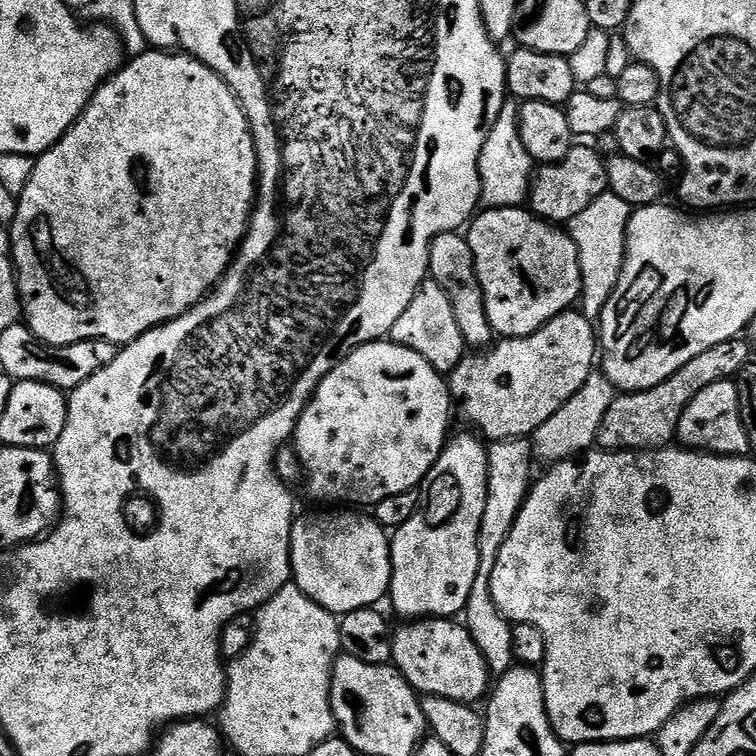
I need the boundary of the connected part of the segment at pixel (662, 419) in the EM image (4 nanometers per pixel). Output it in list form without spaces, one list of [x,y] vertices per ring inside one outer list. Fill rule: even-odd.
[[[744,338],[718,342],[718,346],[710,346],[698,358],[690,358],[682,370],[674,370],[666,382],[658,382],[650,390],[617,395],[610,410],[606,410],[606,418],[602,418],[596,444],[604,450],[655,450],[671,445],[677,439],[678,422],[693,398],[706,386],[714,386],[714,382],[733,379],[752,359]]]

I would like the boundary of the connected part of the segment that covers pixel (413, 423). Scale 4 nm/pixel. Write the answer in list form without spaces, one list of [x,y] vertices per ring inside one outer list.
[[[388,338],[373,340],[371,344],[363,344],[362,347],[354,349],[349,356],[344,357],[334,366],[334,370],[330,370],[330,374],[326,374],[326,378],[322,378],[322,382],[313,392],[312,399],[309,400],[296,423],[294,449],[303,468],[303,479],[308,482],[309,494],[316,500],[333,500],[336,503],[333,505],[336,506],[364,506],[360,504],[374,506],[382,502],[382,498],[419,489],[424,483],[424,476],[434,466],[434,462],[440,457],[440,452],[449,439],[448,419],[452,416],[452,407],[454,408],[454,401],[452,393],[448,391],[447,379],[436,372],[434,366],[430,366],[430,362],[422,358],[422,354],[401,344],[393,344]]]

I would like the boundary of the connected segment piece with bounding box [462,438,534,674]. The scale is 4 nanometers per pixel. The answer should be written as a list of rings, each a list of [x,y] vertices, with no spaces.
[[[531,439],[497,440],[487,445],[488,449],[488,497],[486,510],[482,514],[480,527],[480,565],[474,578],[474,587],[470,589],[470,598],[462,613],[463,623],[474,638],[478,650],[482,650],[482,658],[486,658],[489,673],[499,674],[513,667],[512,654],[514,646],[510,643],[512,624],[494,606],[494,598],[490,594],[490,574],[494,570],[494,562],[498,558],[498,550],[510,534],[514,522],[518,518],[524,499],[533,483]]]

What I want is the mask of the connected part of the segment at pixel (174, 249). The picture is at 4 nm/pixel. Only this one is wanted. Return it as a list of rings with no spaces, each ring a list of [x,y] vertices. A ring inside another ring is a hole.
[[[146,50],[140,56],[133,56],[121,67],[120,71],[112,73],[101,84],[100,89],[92,96],[92,101],[84,108],[84,112],[70,125],[64,137],[50,150],[46,150],[40,156],[35,157],[36,165],[34,174],[30,174],[30,182],[26,182],[26,190],[16,200],[16,216],[12,219],[12,258],[16,269],[16,283],[20,289],[20,303],[22,316],[28,325],[28,329],[34,333],[43,344],[54,346],[66,346],[83,340],[105,340],[117,346],[123,346],[134,342],[142,334],[146,334],[152,328],[159,328],[162,324],[169,324],[174,318],[186,314],[198,301],[204,299],[216,287],[228,265],[232,263],[232,257],[236,255],[240,244],[244,241],[244,235],[248,232],[248,222],[252,218],[252,210],[256,202],[256,189],[258,187],[258,169],[256,167],[256,147],[252,137],[252,127],[248,124],[246,114],[238,102],[238,98],[230,90],[230,86],[214,70],[210,70],[201,60],[195,60],[193,56],[181,54],[176,50]]]

